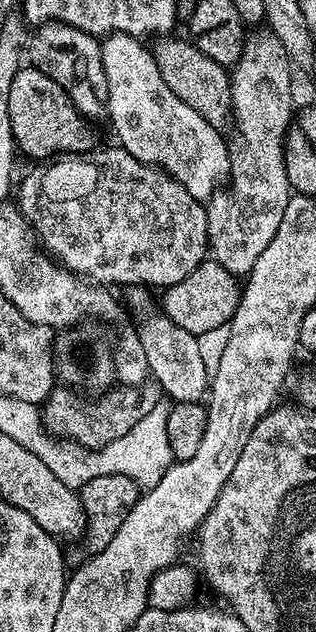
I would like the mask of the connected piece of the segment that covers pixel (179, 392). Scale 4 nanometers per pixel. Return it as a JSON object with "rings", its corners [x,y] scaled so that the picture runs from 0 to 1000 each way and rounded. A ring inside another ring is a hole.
{"rings":[[[494,495],[434,517],[440,538],[459,552],[459,571],[475,598],[500,606],[506,620],[535,633],[627,638],[661,619],[661,584],[649,578],[630,532],[573,521],[532,498]]]}

